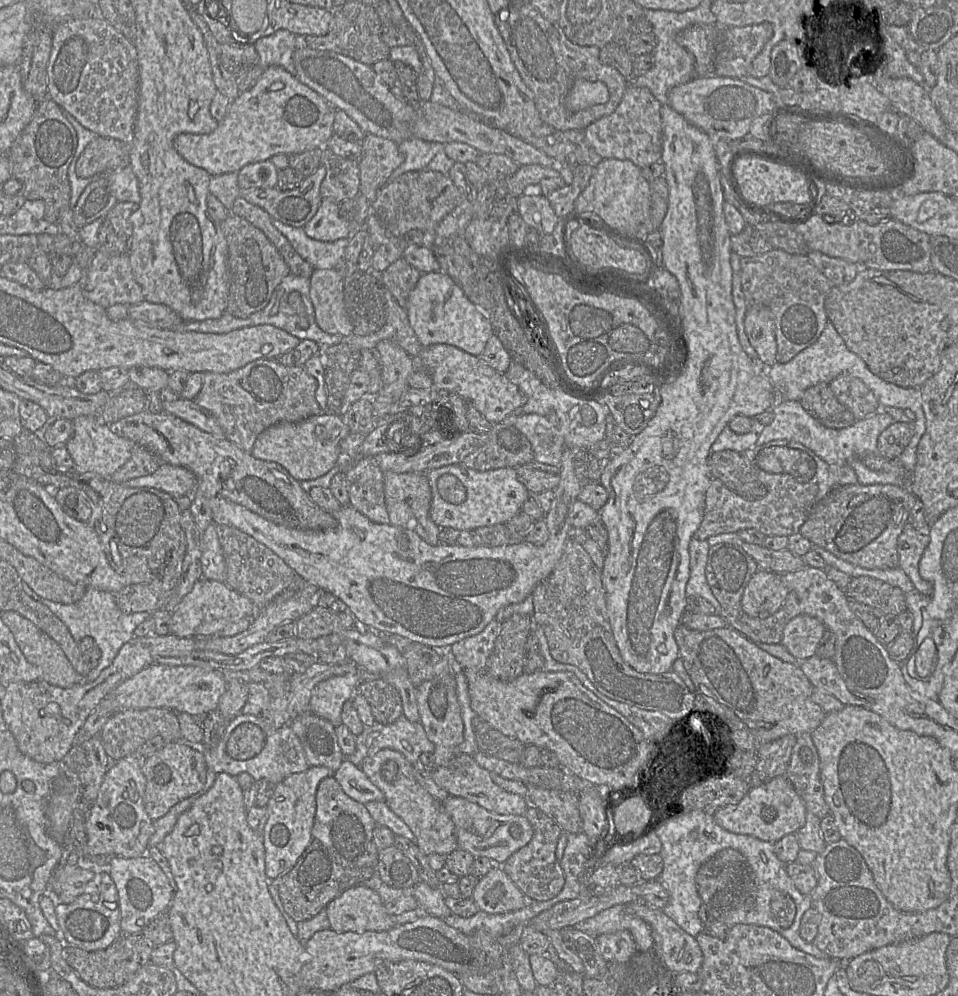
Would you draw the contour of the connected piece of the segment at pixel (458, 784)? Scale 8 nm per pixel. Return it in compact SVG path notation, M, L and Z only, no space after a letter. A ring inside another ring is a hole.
M469 754L454 756L446 765L434 767L431 776L450 796L463 797L496 814L525 815L529 803L526 797L505 791L494 783L492 774L481 767Z

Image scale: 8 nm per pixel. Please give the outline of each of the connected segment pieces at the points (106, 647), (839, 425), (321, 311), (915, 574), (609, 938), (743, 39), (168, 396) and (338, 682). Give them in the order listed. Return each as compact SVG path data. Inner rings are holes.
M23 582L23 589L27 595L45 605L56 615L67 626L78 644L85 637L94 639L96 647L100 649L101 657L98 665L86 675L86 681L95 680L104 669L109 667L121 647L134 638L134 630L137 626L152 615L148 612L126 614L118 608L114 594L93 588L88 588L81 600L68 605L56 603L39 596L25 582Z
M821 382L809 387L800 399L802 407L827 428L842 429L856 420L832 393L829 383Z
M337 268L315 269L310 277L310 299L318 326L328 334L353 334L345 299L344 275Z
M906 526L898 537L897 542L899 567L911 579L916 590L925 596L932 594L933 586L921 577L919 562L929 541L930 536L927 529L916 529Z
M628 930L602 934L596 938L599 952L607 962L626 964L636 954L636 943Z
M716 21L716 49L712 73L721 77L750 76L755 57L773 35L769 22L743 27L719 27Z
M164 391L162 411L176 416L204 432L218 438L225 438L224 432L214 415L199 406L195 400L183 399L173 395L170 391Z
M357 668L342 676L330 677L315 686L309 702L309 710L330 721L334 726L341 723L341 712L346 701L357 691L364 680L374 680L380 675L370 674Z

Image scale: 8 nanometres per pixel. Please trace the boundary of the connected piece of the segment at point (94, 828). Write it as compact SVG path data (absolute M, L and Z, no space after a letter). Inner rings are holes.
M133 754L111 763L85 823L87 847L92 855L111 854L123 858L137 858L147 854L154 826L144 807L145 786L145 776Z

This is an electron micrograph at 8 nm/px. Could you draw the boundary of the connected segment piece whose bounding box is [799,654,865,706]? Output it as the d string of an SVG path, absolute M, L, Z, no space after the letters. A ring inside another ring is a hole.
M815 654L799 660L799 666L815 688L831 694L844 705L861 706L861 699L865 700L864 695L849 690L833 659Z

